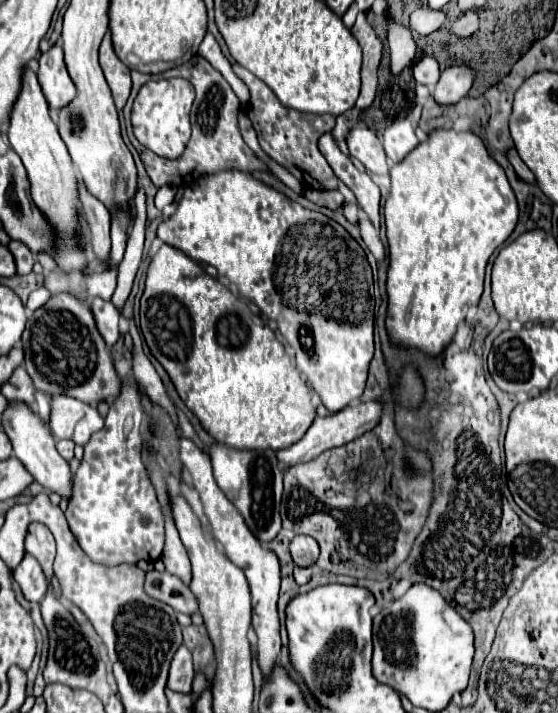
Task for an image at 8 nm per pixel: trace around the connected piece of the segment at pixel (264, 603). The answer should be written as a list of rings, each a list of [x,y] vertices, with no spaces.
[[[183,438],[179,444],[179,458],[183,466],[191,472],[193,486],[199,492],[199,498],[203,502],[205,516],[209,518],[211,532],[217,542],[221,542],[225,556],[243,570],[249,590],[251,590],[251,606],[253,606],[253,630],[257,634],[257,662],[261,668],[263,678],[269,678],[273,674],[279,650],[281,650],[281,640],[279,640],[279,616],[277,616],[277,596],[279,596],[279,560],[271,550],[265,550],[261,542],[251,534],[251,530],[245,526],[243,518],[235,510],[235,506],[229,502],[229,498],[223,494],[223,490],[217,486],[213,478],[213,468],[211,460],[205,452],[201,452],[189,438]]]

